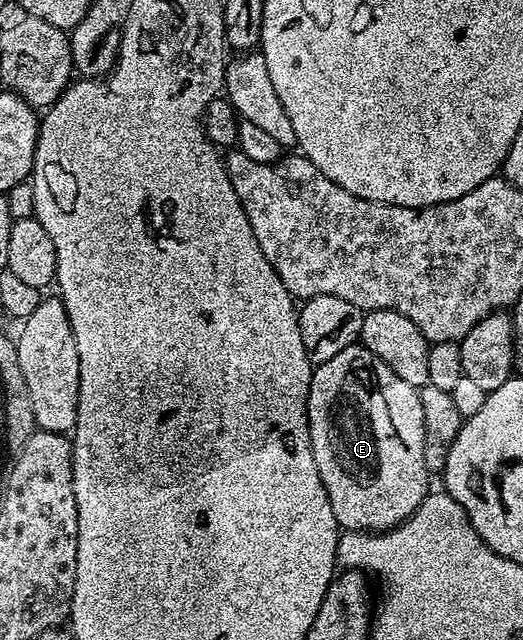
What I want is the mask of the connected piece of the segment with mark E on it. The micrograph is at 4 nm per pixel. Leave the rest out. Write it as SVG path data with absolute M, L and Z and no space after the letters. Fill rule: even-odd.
M358 342L335 358L316 365L309 387L309 437L319 478L331 498L338 529L345 532L387 532L413 515L431 491L431 474L423 462L423 402L420 391L383 366Z

